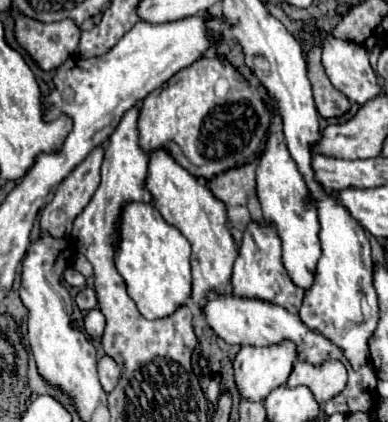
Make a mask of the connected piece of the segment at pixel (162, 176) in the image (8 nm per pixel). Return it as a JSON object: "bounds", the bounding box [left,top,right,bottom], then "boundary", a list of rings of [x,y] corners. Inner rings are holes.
{"bounds":[146,148,238,310],"boundary":[[[164,148],[150,152],[146,190],[150,190],[154,198],[154,208],[168,224],[176,226],[192,246],[192,300],[196,308],[202,310],[202,302],[206,302],[206,290],[222,290],[222,294],[228,292],[232,264],[238,256],[238,248],[228,228],[226,206],[212,194],[210,188],[186,172]]]}

